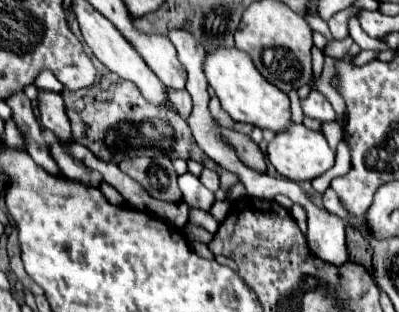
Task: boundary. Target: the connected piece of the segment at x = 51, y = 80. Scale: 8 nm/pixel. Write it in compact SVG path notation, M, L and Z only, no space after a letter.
M44 70L38 78L36 78L36 86L40 88L40 90L48 90L48 92L62 92L64 90L64 86L54 78L54 74L52 72L48 72L48 70Z

